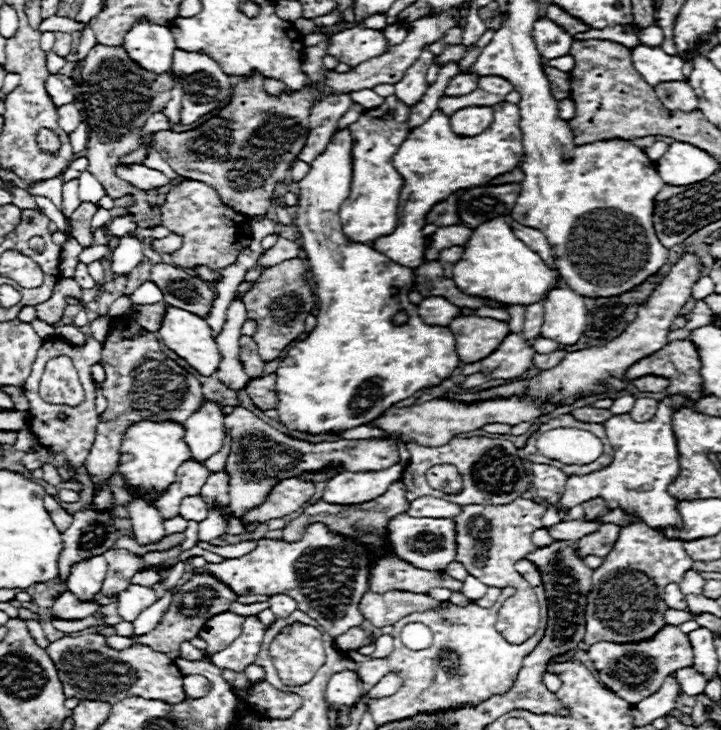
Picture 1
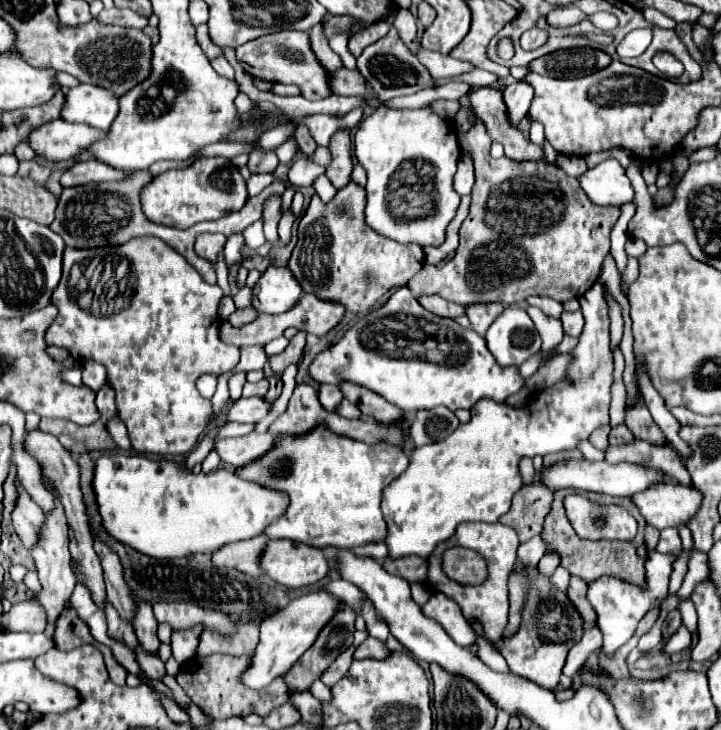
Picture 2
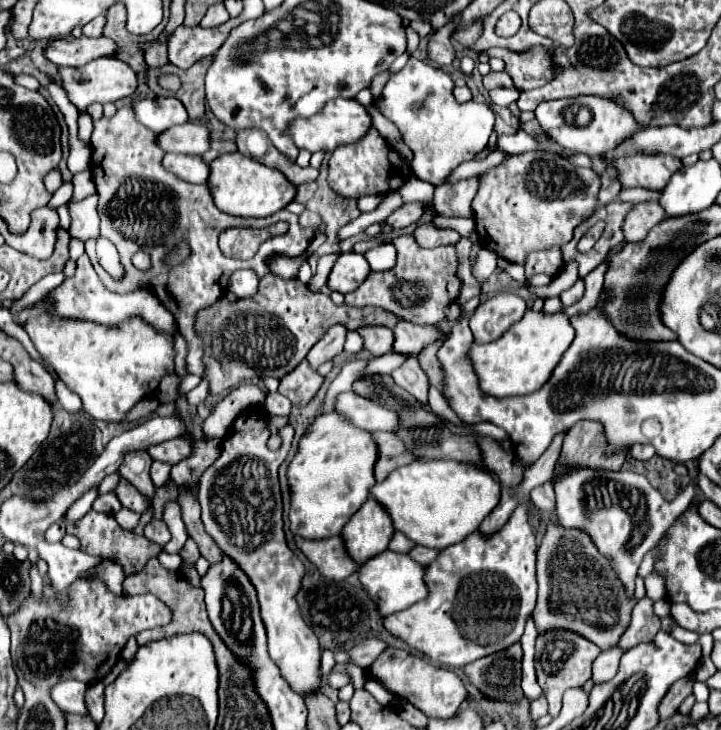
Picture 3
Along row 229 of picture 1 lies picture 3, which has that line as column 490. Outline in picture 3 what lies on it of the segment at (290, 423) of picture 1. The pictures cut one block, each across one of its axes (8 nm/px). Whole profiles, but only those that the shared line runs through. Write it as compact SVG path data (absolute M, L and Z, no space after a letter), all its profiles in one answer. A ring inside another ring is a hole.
M502 292L482 302L470 318L470 330L480 344L498 340L504 330L518 322L526 312L526 302L512 292Z

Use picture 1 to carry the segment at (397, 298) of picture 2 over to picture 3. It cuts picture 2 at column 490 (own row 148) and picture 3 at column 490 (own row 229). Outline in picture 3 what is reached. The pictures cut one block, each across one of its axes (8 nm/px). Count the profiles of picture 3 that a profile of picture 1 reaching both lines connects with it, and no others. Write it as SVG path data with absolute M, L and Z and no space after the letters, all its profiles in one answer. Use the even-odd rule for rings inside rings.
M528 310L520 322L516 322L502 334L502 338L490 344L472 342L468 360L474 366L474 374L482 392L496 398L522 396L532 394L550 378L562 352L566 352L566 346L570 346L572 340L574 328L570 326L566 314L542 314Z

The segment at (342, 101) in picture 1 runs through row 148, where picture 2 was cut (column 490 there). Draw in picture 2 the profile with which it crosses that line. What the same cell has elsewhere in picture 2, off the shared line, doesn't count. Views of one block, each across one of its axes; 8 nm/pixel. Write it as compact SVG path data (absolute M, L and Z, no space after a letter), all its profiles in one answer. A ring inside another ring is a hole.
M488 302L488 304L468 304L466 306L466 316L470 320L470 326L474 332L478 332L480 336L486 334L486 330L490 328L490 324L494 322L494 318L504 310L504 306L500 302Z

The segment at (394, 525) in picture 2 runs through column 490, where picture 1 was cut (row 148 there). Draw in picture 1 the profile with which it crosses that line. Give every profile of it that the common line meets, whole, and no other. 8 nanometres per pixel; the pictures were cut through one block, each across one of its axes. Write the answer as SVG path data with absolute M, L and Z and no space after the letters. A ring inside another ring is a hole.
M498 102L492 106L494 108L494 120L490 128L478 136L456 136L450 128L448 116L440 110L436 110L422 126L410 130L406 142L394 156L394 168L400 172L404 178L404 186L400 192L400 204L398 204L398 228L390 236L378 238L372 248L388 256L390 260L404 264L410 268L410 264L422 264L424 260L424 248L426 248L426 236L422 228L426 226L426 214L432 210L434 204L444 202L450 194L454 194L460 188L472 188L472 186L482 186L490 182L492 178L510 172L522 162L522 130L520 130L520 108L510 102Z

